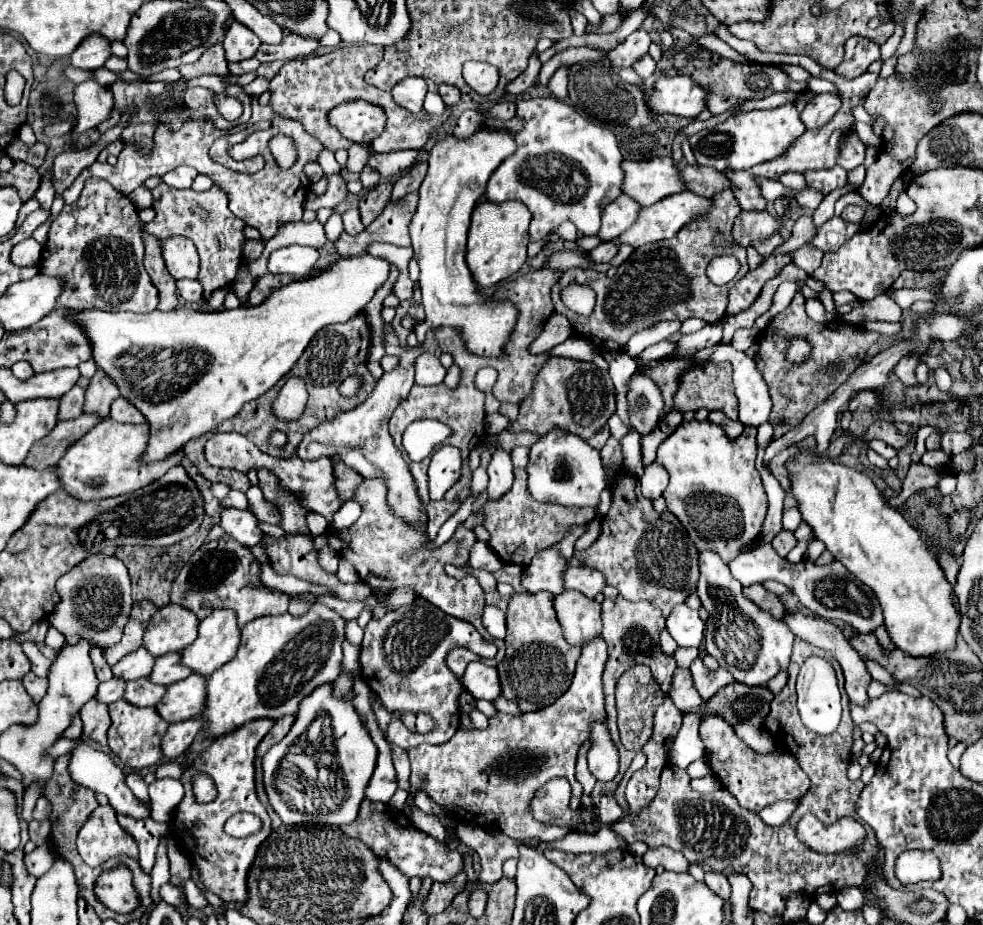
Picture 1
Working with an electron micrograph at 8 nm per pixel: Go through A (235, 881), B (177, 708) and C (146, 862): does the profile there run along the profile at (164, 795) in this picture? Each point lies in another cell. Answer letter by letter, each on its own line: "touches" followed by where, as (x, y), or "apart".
A: touches (178, 802)
B: apart
C: touches (159, 821)

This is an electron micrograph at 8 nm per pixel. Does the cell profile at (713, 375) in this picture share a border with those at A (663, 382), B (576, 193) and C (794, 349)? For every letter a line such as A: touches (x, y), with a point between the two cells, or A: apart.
A: touches (680, 383)
B: apart
C: apart

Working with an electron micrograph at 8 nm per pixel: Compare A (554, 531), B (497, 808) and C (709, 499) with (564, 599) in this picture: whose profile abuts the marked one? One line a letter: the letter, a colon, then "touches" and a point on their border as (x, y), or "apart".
A: apart
B: touches (589, 639)
C: apart

